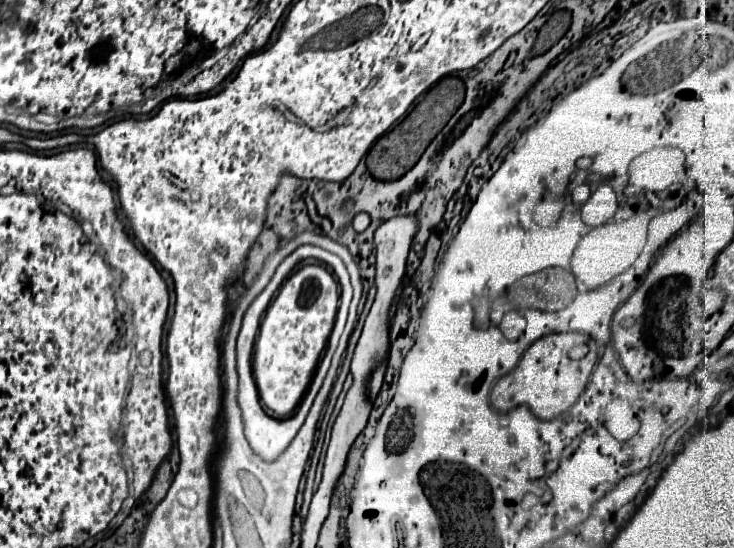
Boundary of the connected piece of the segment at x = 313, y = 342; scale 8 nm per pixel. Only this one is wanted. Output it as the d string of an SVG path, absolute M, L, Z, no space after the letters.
M304 265L286 279L286 283L278 291L278 297L268 307L260 325L258 341L254 345L252 365L254 365L254 381L256 381L258 395L262 403L274 413L274 417L288 417L296 409L296 405L302 401L312 381L312 373L316 371L320 353L324 351L330 331L334 327L334 317L338 311L338 297L340 297L338 283L328 269L324 269L322 265Z

